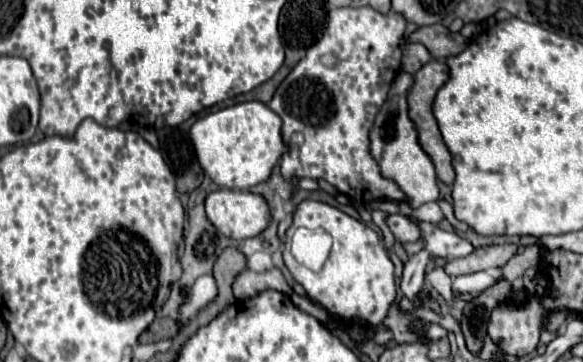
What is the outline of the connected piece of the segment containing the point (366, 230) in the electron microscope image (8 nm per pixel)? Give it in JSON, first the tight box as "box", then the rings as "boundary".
{"box":[283,200,395,326],"boundary":[[[303,200],[295,212],[293,212],[293,224],[287,230],[287,236],[293,236],[293,232],[299,228],[325,228],[329,236],[333,238],[331,254],[327,262],[323,264],[321,272],[307,270],[305,266],[297,264],[293,254],[289,252],[289,246],[283,250],[285,264],[293,278],[307,290],[309,298],[325,306],[331,314],[341,318],[357,318],[365,320],[371,326],[377,326],[385,320],[389,306],[395,302],[395,278],[393,278],[393,262],[389,258],[389,252],[381,244],[377,232],[369,228],[365,222],[351,218],[349,214],[341,212],[335,206],[329,206],[325,202],[317,200]]]}

